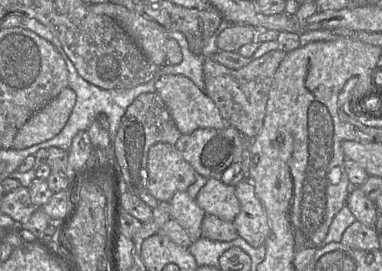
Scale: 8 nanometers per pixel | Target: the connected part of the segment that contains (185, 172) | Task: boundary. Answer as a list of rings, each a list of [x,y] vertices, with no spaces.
[[[156,143],[147,160],[147,191],[158,202],[169,202],[175,192],[187,191],[197,179],[197,172],[175,145]]]

